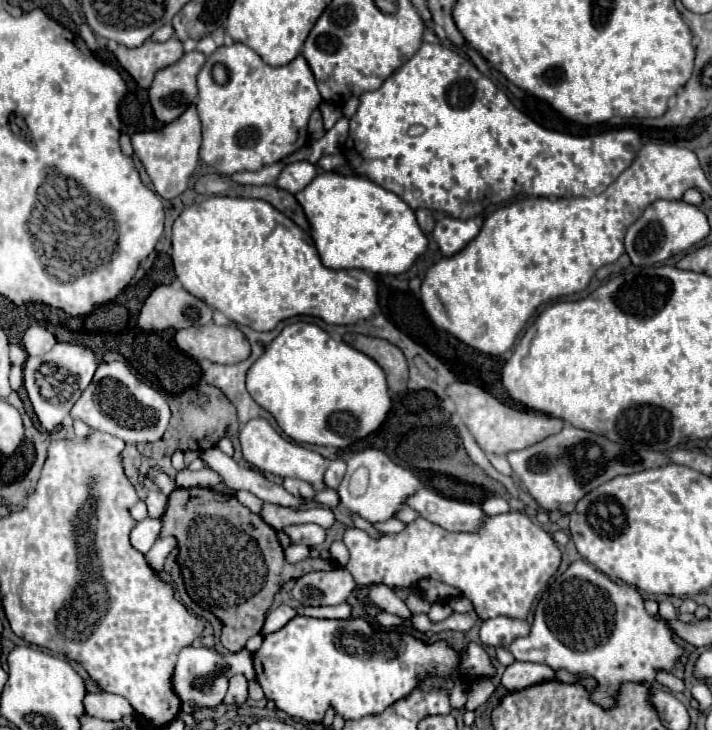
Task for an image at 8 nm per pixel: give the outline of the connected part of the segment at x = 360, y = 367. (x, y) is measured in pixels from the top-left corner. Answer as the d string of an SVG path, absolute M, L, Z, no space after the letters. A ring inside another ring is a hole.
M295 322L281 330L247 372L247 390L277 420L279 428L299 444L347 448L353 440L361 440L378 430L391 408L387 380L379 364L353 346L329 338L325 330L309 322Z

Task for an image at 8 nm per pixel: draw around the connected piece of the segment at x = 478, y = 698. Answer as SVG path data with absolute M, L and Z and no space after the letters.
M479 678L477 682L473 682L469 686L469 700L465 704L465 710L475 710L481 704L485 704L487 698L493 694L493 690L495 690L495 686L489 678Z

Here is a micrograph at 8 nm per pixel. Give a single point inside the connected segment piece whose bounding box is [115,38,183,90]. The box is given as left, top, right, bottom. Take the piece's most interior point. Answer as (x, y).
(142, 62)

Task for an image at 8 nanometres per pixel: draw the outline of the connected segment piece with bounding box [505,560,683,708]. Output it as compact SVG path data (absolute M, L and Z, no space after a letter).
M585 560L573 562L555 582L549 584L549 588L543 592L531 634L527 638L515 638L509 646L505 646L515 660L521 662L539 662L547 664L553 670L565 668L573 674L583 674L583 676L593 676L599 682L599 688L591 692L593 702L611 708L615 704L613 696L617 694L619 684L623 682L641 682L641 684L653 684L655 674L659 670L669 670L677 662L677 658L683 654L683 650L675 644L675 638L671 630L665 626L661 618L653 618L647 614L643 606L641 594L627 584L617 584L609 580L603 572L597 572L595 566L591 566Z

